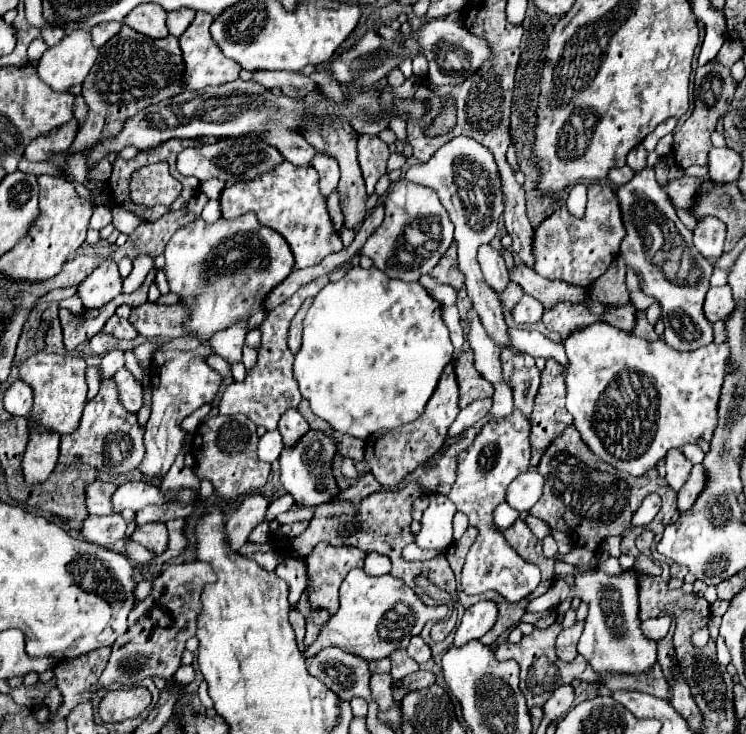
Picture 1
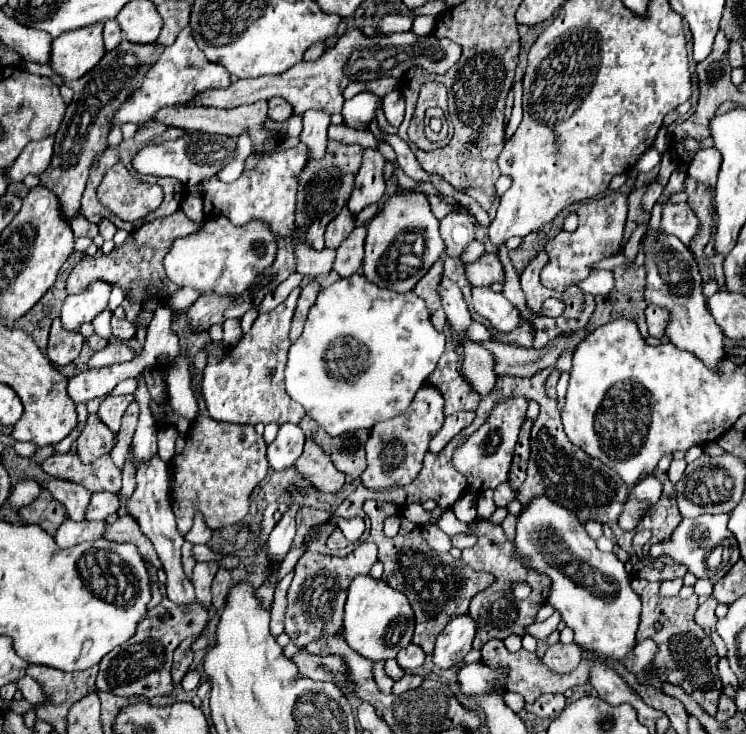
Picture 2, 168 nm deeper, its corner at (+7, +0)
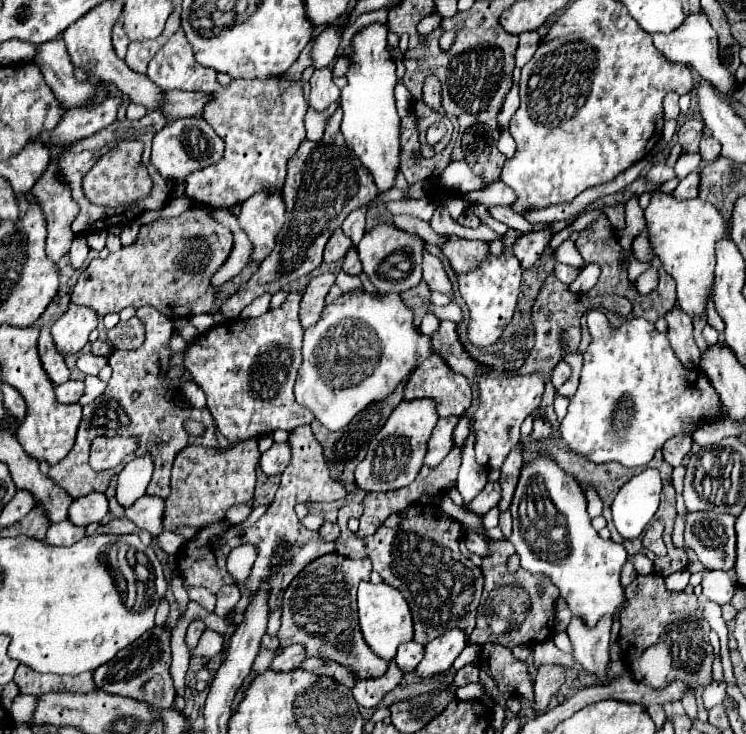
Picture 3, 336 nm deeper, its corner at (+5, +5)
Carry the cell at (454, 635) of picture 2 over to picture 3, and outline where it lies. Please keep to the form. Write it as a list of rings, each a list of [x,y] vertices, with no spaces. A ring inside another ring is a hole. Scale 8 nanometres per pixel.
[[[460,628],[446,630],[440,638],[434,638],[430,644],[426,644],[426,654],[416,668],[418,676],[430,678],[436,672],[446,672],[466,644],[468,640],[464,630]]]

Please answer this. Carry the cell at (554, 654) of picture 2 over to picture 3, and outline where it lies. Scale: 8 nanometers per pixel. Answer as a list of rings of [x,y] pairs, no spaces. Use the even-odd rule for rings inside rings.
[[[544,664],[534,678],[534,710],[544,710],[550,698],[560,690],[566,680],[566,668],[560,664]]]

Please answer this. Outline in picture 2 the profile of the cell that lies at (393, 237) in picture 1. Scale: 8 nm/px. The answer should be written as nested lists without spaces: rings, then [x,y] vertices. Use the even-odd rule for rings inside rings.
[[[400,193],[400,195],[392,195],[384,207],[378,211],[378,215],[370,221],[370,225],[366,227],[368,235],[364,241],[364,275],[368,281],[376,283],[378,287],[386,287],[390,291],[396,293],[406,293],[412,291],[414,285],[422,279],[424,273],[428,273],[428,269],[436,263],[436,259],[442,255],[444,251],[444,241],[438,233],[438,219],[432,215],[430,211],[430,203],[424,195],[420,193]],[[408,231],[422,231],[424,233],[424,253],[422,255],[414,255],[414,253],[400,253],[396,249],[396,237],[400,233],[408,233]]]

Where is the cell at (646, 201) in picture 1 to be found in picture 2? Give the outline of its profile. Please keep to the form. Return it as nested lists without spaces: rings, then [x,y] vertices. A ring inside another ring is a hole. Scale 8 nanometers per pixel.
[[[658,229],[650,231],[642,241],[642,251],[646,253],[646,271],[648,271],[648,285],[646,285],[646,301],[666,307],[672,315],[666,337],[678,349],[690,351],[692,355],[700,357],[706,367],[718,369],[720,363],[726,359],[724,351],[724,333],[714,323],[712,315],[706,309],[704,295],[702,295],[702,275],[700,269],[690,253],[690,249],[676,237],[664,235]]]

